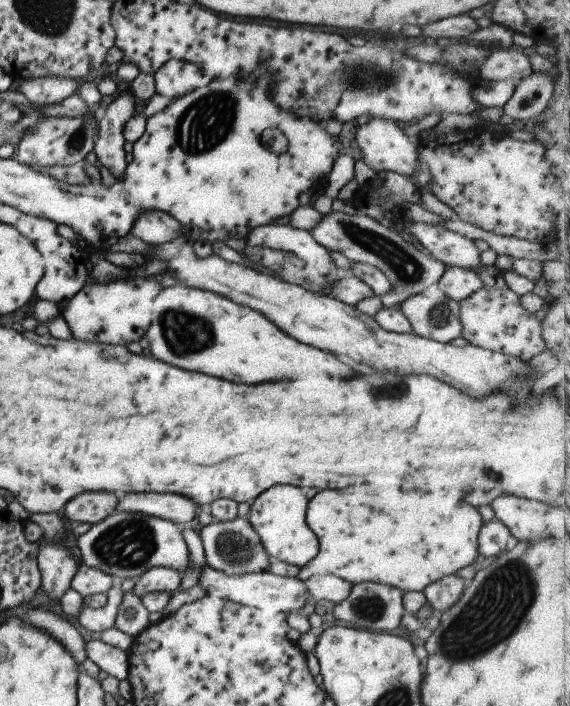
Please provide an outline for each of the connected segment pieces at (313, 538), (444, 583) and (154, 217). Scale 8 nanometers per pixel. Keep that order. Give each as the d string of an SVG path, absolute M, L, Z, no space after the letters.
M274 486L260 494L251 502L249 522L256 534L260 536L260 542L268 556L278 558L280 562L294 564L302 568L320 552L320 542L310 526L306 524L306 506L308 498L302 494L296 486Z
M448 576L444 580L438 580L438 582L427 586L423 593L432 609L443 613L460 600L466 583L462 578Z
M152 210L152 212L144 212L142 216L138 216L138 224L134 228L134 234L150 244L164 244L170 242L174 238L183 235L184 230L182 224L176 218L172 218L166 212L160 210Z

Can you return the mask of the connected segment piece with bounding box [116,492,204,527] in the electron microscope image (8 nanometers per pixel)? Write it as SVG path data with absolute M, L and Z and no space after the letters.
M122 494L118 498L116 511L138 512L138 514L148 514L156 516L170 522L185 526L194 520L199 511L204 509L192 500L184 500L184 496L172 496L172 494Z

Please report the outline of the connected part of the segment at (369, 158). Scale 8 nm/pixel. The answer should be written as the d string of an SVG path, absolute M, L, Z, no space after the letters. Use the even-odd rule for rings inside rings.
M369 118L369 121L356 130L356 140L363 155L365 164L376 172L398 172L402 176L412 176L418 168L418 150L410 142L394 120L386 118Z

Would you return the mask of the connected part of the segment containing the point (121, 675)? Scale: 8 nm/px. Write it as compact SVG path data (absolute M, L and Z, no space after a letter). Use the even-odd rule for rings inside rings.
M99 640L86 641L85 657L90 658L100 670L112 675L119 681L128 679L129 676L129 655L118 647L104 643Z

